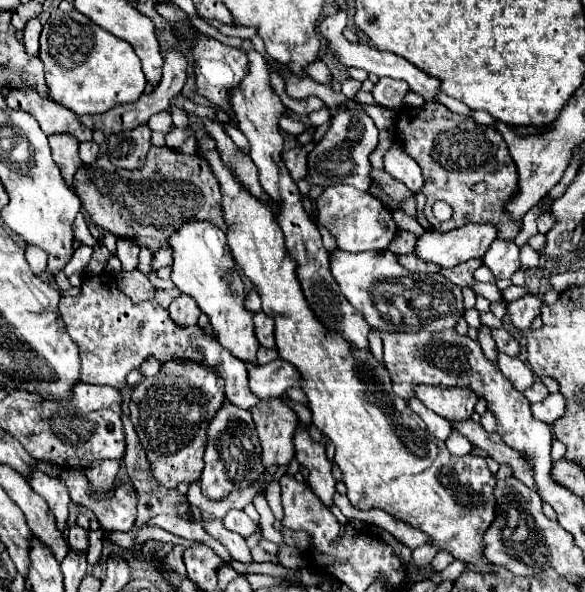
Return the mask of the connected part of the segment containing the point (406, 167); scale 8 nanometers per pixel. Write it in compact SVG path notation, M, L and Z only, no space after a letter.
M394 144L384 156L384 170L390 172L396 180L404 182L415 194L419 193L424 185L421 168L418 168L418 164L410 156L404 154L400 144Z

